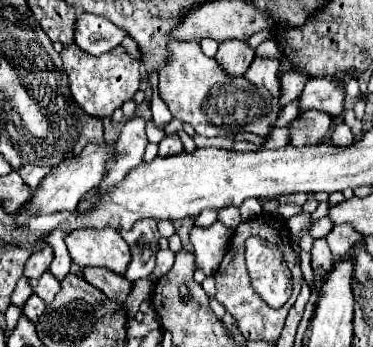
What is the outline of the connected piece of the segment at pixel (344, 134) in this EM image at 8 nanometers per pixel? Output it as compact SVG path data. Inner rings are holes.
M339 124L333 130L333 134L331 134L331 142L335 146L351 146L355 142L355 138L353 138L353 134L351 134L351 130L349 130L347 124Z

